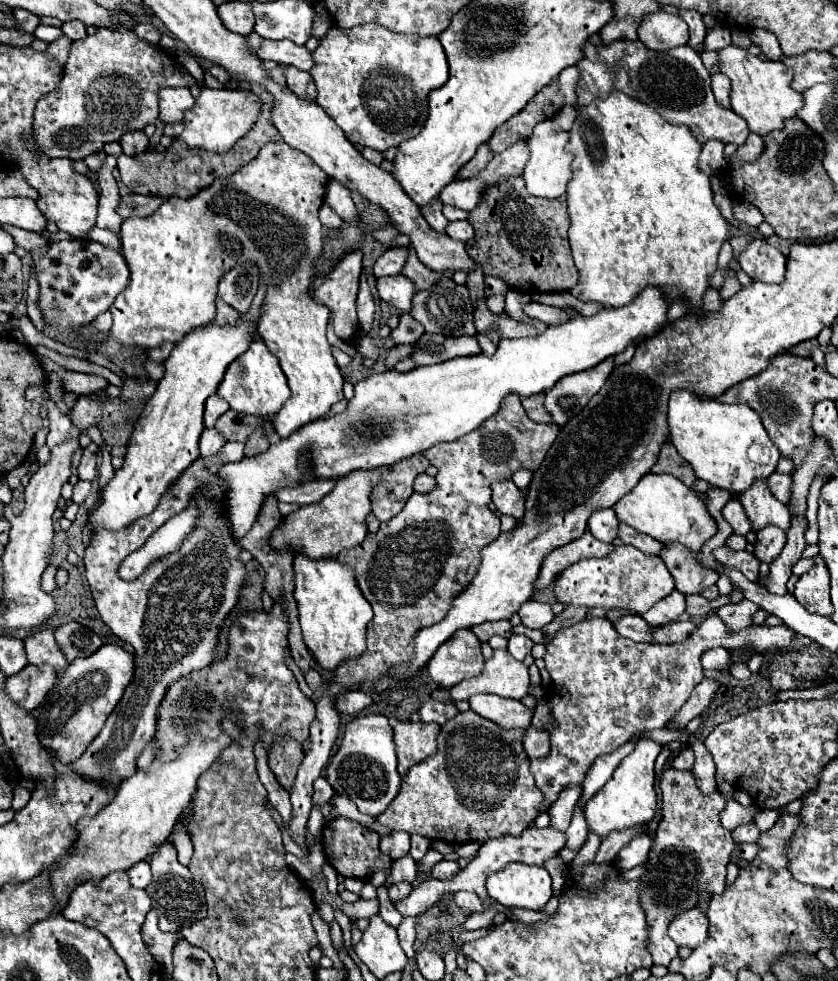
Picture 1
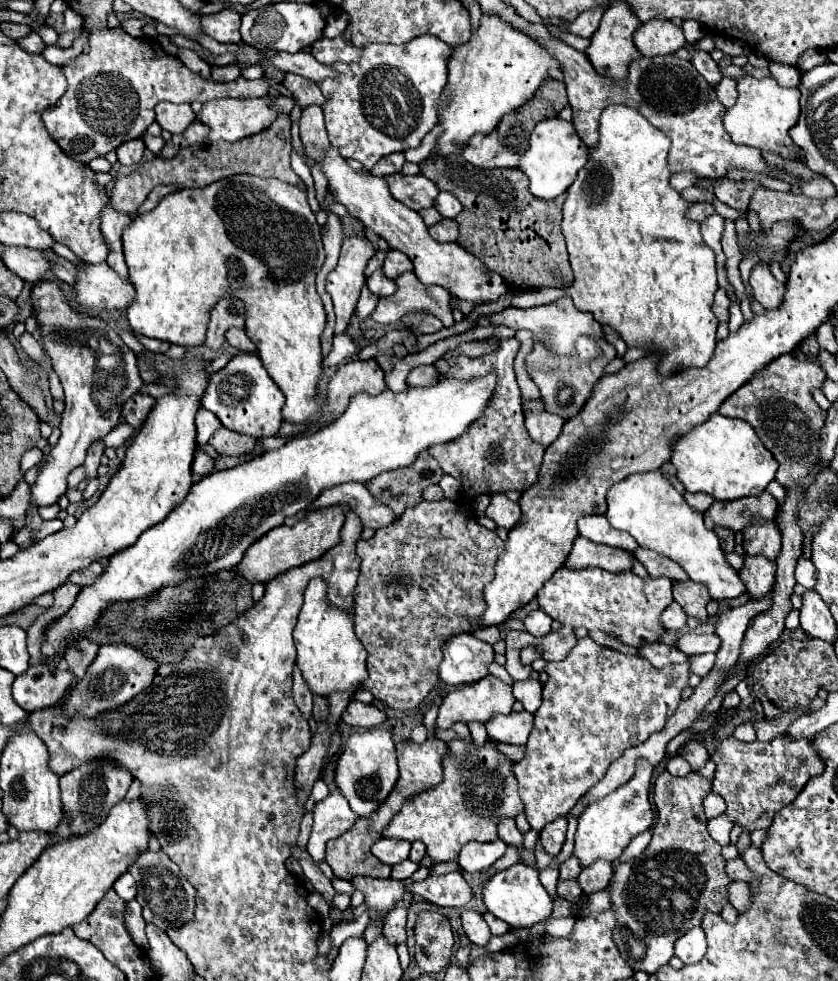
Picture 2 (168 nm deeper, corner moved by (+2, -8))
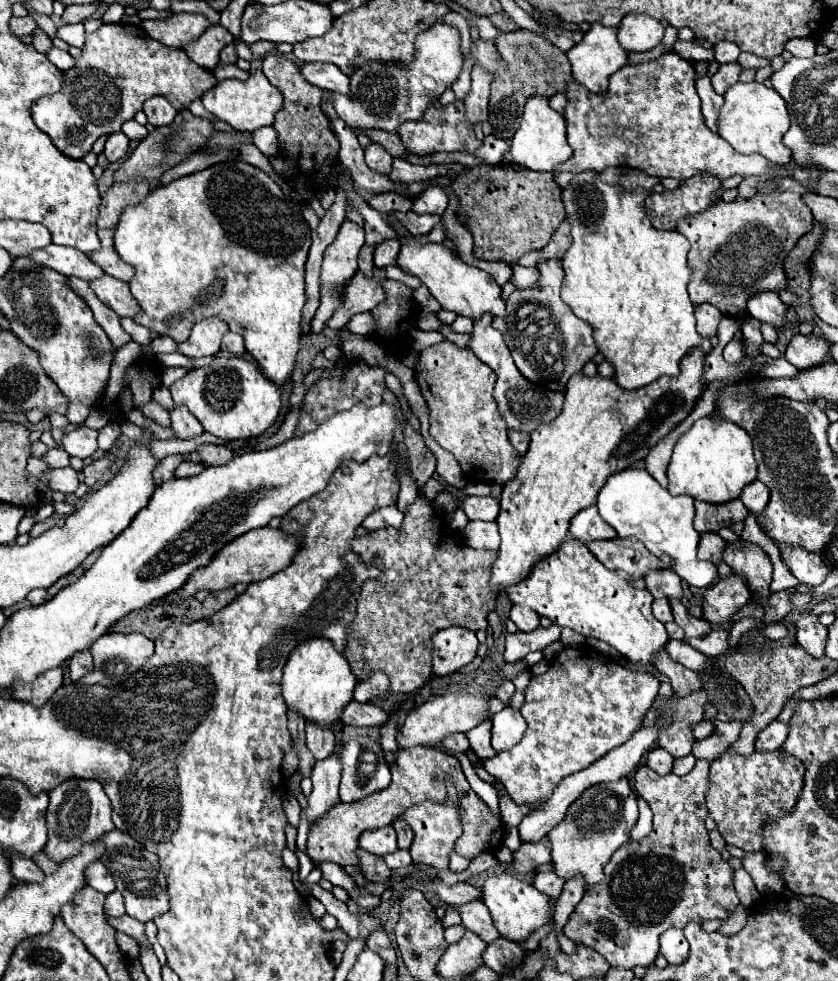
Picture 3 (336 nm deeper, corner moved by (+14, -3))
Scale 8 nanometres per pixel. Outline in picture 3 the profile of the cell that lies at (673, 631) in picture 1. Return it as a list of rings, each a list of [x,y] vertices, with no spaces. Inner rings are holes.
[[[714,629],[704,639],[686,639],[686,641],[708,657],[718,657],[718,655],[728,653],[732,649],[728,643],[728,631],[724,631],[724,629]]]

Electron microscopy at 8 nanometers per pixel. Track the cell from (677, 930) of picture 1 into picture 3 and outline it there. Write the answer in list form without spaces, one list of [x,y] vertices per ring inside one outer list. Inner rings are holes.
[[[668,929],[660,935],[660,953],[670,965],[680,965],[688,959],[690,947],[682,929]]]

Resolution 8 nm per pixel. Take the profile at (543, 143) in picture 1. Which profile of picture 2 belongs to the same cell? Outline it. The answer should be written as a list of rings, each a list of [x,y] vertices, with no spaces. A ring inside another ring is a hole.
[[[562,118],[542,120],[536,124],[532,136],[530,136],[530,148],[520,158],[520,170],[530,180],[530,192],[536,198],[542,200],[554,200],[556,196],[564,194],[566,188],[576,180],[578,170],[584,166],[588,148],[576,134],[574,126],[570,122],[564,122]]]

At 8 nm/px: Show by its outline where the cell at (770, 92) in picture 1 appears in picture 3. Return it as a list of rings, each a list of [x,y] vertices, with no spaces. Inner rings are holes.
[[[734,83],[726,95],[720,109],[720,137],[726,139],[738,153],[758,153],[766,157],[772,165],[786,165],[792,157],[792,151],[782,143],[784,131],[790,127],[788,109],[778,91],[766,87],[764,83]]]

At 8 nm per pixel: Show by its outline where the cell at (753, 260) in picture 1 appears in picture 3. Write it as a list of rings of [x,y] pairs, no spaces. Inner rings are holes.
[[[760,293],[748,299],[750,317],[772,325],[774,329],[782,329],[786,325],[786,305],[780,301],[778,293]]]

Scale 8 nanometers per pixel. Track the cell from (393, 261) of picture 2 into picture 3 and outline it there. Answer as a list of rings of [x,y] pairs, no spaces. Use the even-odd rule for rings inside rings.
[[[398,239],[382,241],[380,245],[376,245],[376,251],[374,251],[374,265],[376,265],[376,267],[396,265],[398,251],[400,251],[400,243],[398,243]]]

